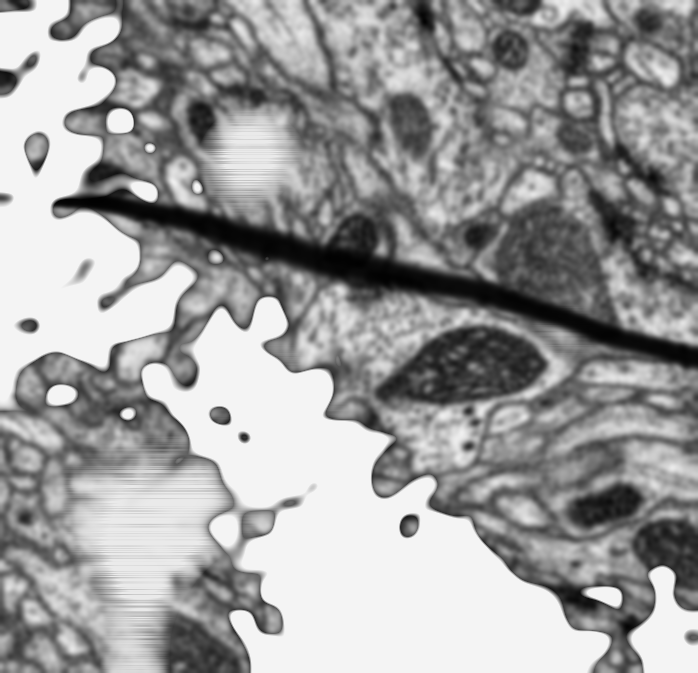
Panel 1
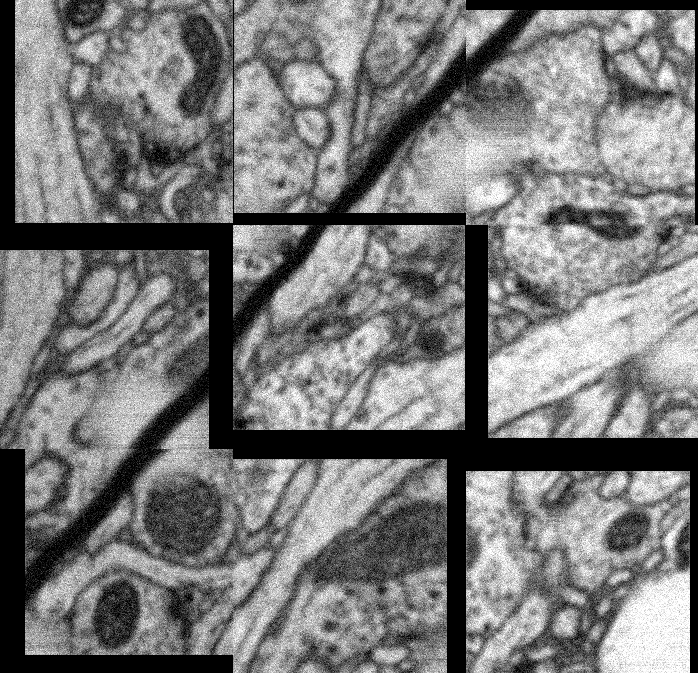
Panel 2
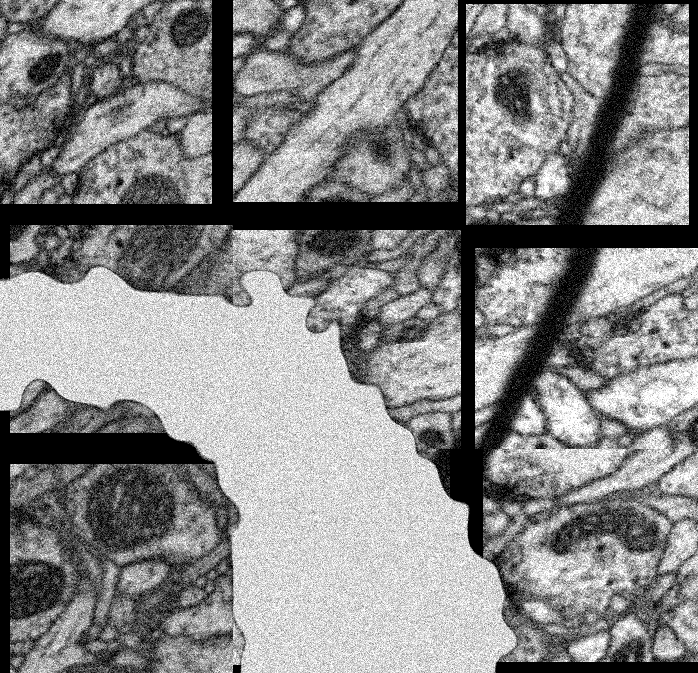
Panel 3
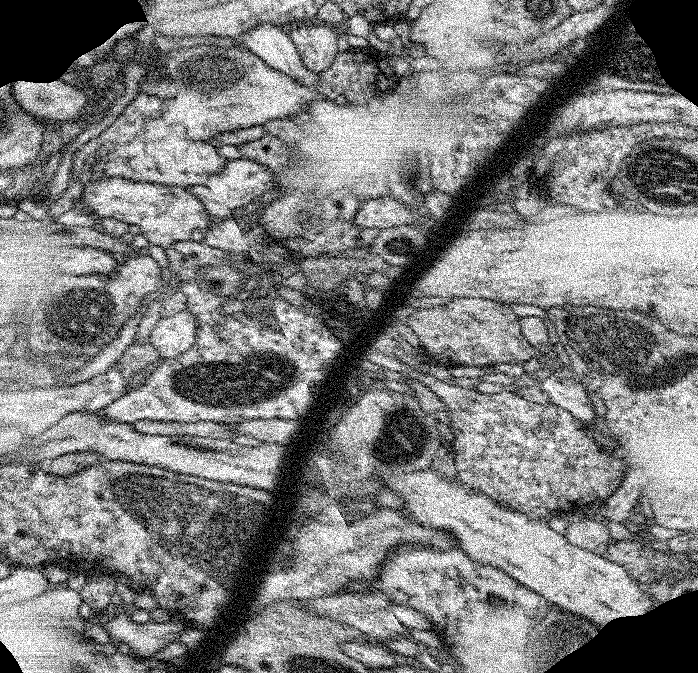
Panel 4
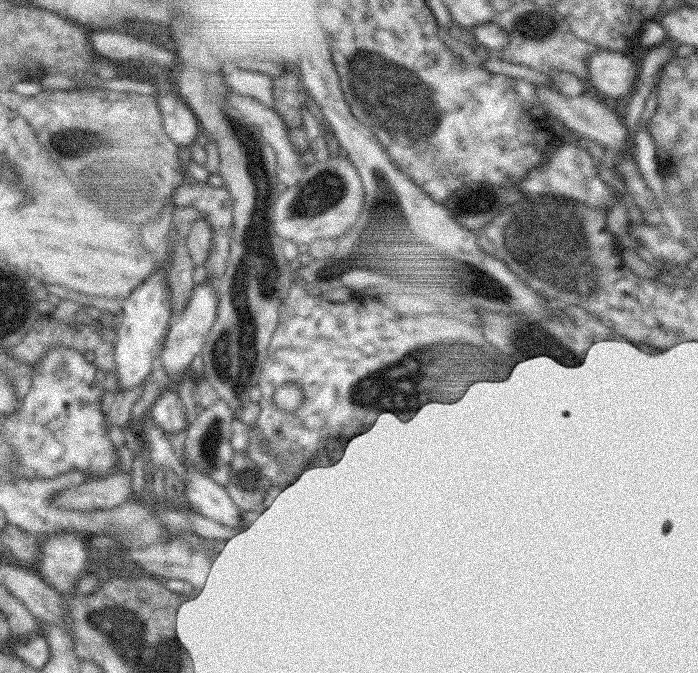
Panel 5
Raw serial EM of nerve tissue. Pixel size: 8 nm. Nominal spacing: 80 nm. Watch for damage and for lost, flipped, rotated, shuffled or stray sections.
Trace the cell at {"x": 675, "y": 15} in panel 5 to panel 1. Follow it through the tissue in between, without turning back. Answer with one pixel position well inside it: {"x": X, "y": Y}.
{"x": 652, "y": 66}

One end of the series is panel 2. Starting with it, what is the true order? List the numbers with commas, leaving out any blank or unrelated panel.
2, 3, 4, 1, 5

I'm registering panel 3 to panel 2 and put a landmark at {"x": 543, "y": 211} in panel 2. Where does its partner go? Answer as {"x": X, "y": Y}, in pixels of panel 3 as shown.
{"x": 532, "y": 142}

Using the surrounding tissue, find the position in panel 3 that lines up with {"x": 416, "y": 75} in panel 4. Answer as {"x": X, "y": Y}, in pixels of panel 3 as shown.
{"x": 488, "y": 528}

